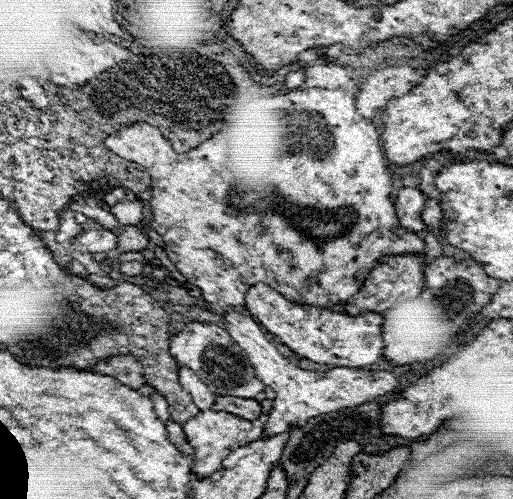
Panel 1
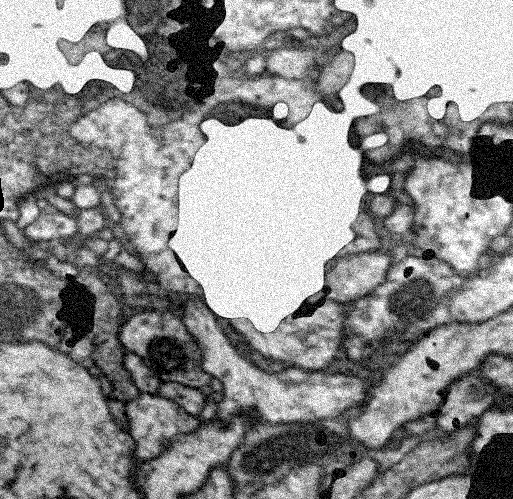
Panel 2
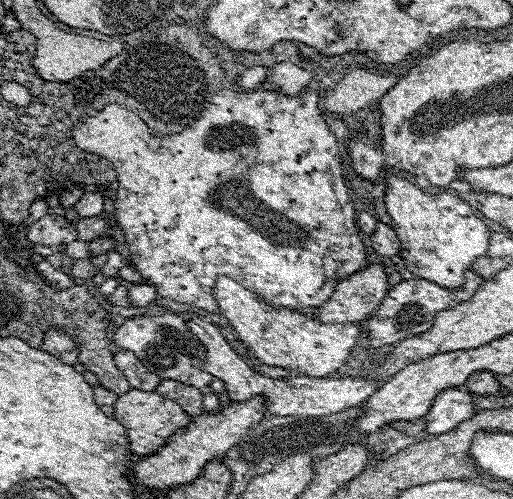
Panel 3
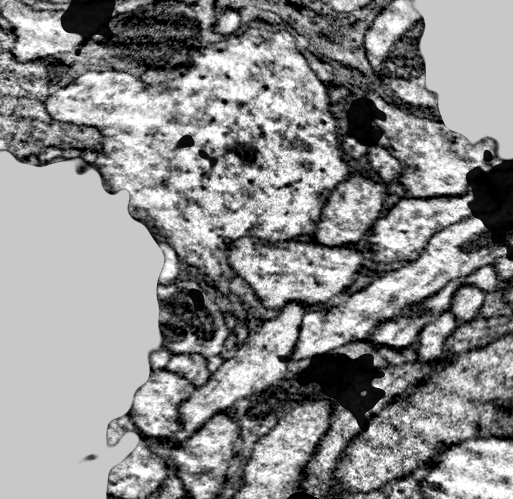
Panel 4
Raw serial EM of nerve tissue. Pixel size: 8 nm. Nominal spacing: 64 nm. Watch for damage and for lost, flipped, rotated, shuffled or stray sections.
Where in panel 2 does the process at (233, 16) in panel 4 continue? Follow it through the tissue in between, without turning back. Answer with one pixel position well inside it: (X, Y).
(255, 66)

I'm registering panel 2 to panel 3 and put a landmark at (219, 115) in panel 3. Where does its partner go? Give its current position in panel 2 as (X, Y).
(222, 100)

